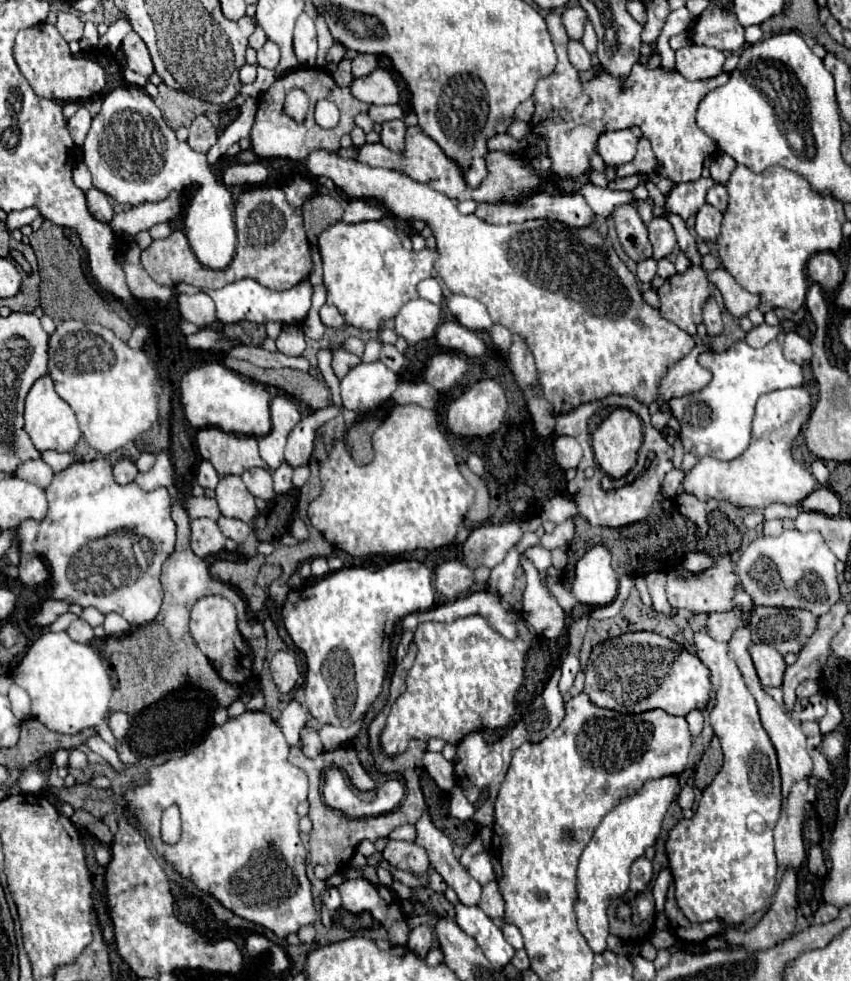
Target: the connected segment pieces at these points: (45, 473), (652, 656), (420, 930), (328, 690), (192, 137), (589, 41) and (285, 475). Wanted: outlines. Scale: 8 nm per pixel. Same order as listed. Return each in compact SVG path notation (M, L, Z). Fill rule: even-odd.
M29 459L29 461L21 463L17 467L15 475L25 481L31 481L33 485L37 485L41 489L47 489L49 483L53 481L53 471L41 459Z
M639 631L601 641L593 647L585 667L585 693L597 707L619 713L645 713L663 709L669 715L685 717L689 711L705 711L713 685L709 669L701 659L675 641L657 633Z
M423 923L423 925L419 925L419 927L415 927L415 929L411 931L407 947L409 947L413 953L417 953L421 959L425 959L429 947L431 947L431 939L433 939L433 933L431 933L429 925Z
M416 560L391 562L385 569L371 567L344 567L325 575L313 585L297 587L289 593L281 617L293 643L305 653L307 677L305 677L305 707L323 725L349 727L367 713L387 675L389 643L395 623L415 611L427 611L435 605L433 571Z
M199 115L193 119L193 125L189 127L189 147L199 153L207 153L217 143L217 131L211 125L211 121L205 115Z
M587 19L587 23L585 23L585 35L583 35L583 47L589 51L589 53L595 53L595 49L597 49L597 35L595 35L595 29L593 29L593 25L589 23L589 19Z
M283 463L279 469L273 471L273 489L277 495L283 495L283 493L289 493L293 489L291 485L291 475L293 475L293 469Z

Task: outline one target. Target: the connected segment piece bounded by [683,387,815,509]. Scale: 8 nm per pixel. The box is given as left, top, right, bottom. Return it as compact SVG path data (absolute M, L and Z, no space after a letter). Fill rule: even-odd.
M803 387L761 395L753 417L753 437L747 451L733 461L719 461L713 457L699 459L683 481L685 493L695 495L701 501L719 499L735 507L751 509L765 509L771 503L799 505L805 495L815 489L815 477L793 461L791 443L799 435L803 423L809 419L811 407L811 397Z

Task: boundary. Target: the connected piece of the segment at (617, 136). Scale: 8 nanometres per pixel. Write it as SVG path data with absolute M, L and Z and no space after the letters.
M623 129L623 131L611 131L603 133L599 137L599 155L603 161L611 167L619 167L629 163L635 153L637 153L637 139L639 135L633 129Z

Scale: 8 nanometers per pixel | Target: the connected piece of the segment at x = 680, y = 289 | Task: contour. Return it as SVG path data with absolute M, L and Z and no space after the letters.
M691 265L685 273L675 273L665 279L657 291L661 299L661 315L675 323L679 329L695 335L699 323L703 323L703 307L713 297L715 285L709 281L703 267Z

